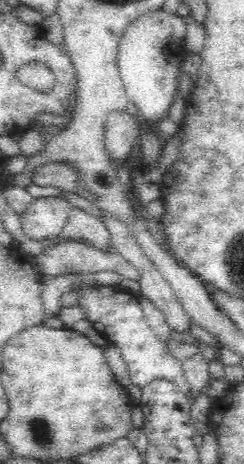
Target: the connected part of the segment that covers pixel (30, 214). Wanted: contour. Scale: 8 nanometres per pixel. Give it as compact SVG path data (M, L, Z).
M35 198L17 220L25 238L35 242L55 242L61 238L73 204L57 198Z

